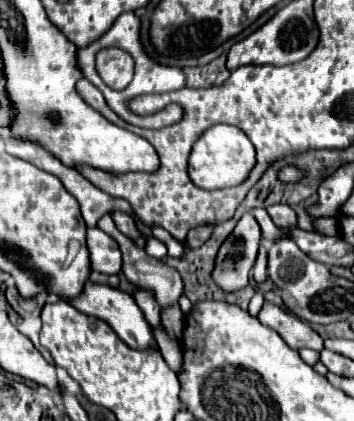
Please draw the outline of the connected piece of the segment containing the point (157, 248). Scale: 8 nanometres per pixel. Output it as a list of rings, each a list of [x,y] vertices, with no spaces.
[[[145,237],[145,253],[155,259],[163,259],[167,255],[167,247],[155,237]]]

